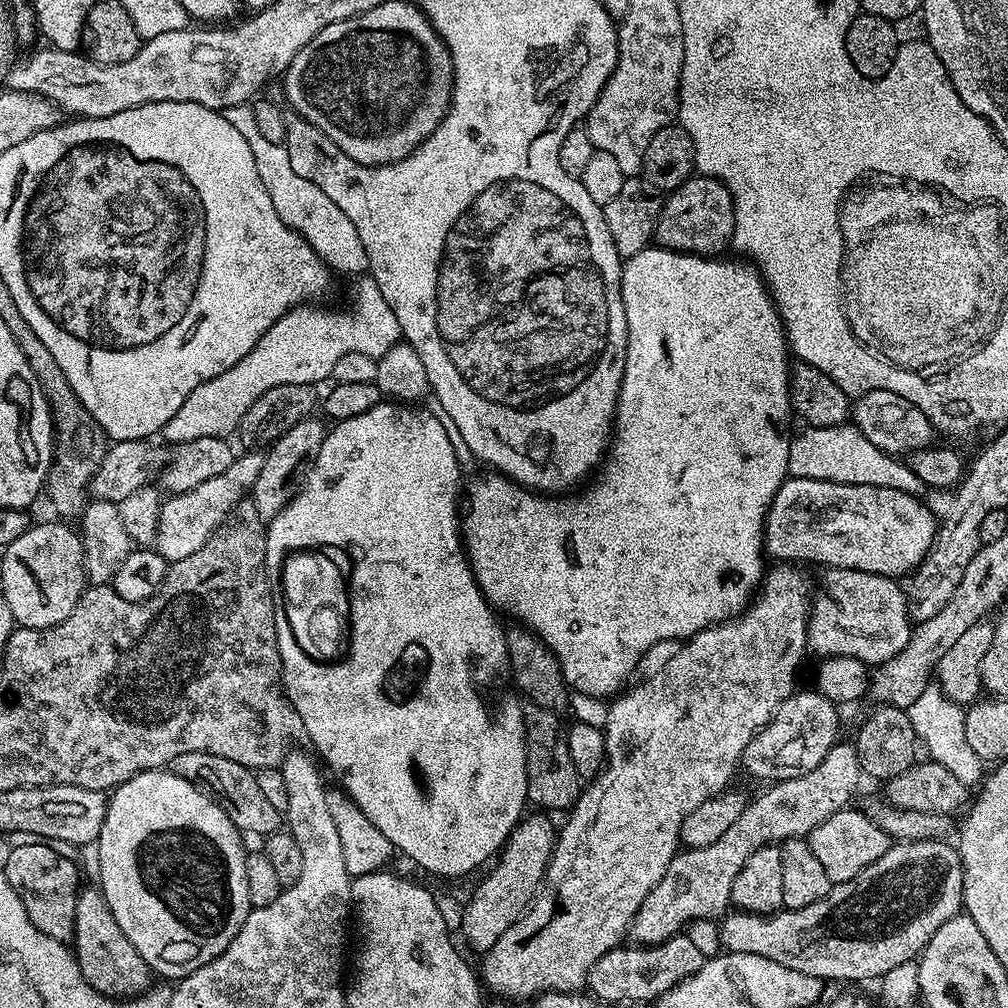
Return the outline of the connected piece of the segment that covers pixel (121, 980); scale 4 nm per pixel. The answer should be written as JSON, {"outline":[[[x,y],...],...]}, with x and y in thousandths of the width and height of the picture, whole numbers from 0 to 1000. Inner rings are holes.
{"outline":[[[80,880],[75,886],[75,918],[69,934],[81,970],[94,984],[112,990],[130,990],[152,979],[153,965],[137,946],[133,935],[121,927],[103,886],[98,880]]]}

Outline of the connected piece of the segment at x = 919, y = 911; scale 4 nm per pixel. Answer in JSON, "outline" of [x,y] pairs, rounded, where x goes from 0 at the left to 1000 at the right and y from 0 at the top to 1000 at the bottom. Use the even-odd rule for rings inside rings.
{"outline":[[[906,833],[904,835],[889,835],[881,840],[879,847],[871,851],[855,867],[843,871],[843,875],[826,877],[824,883],[812,895],[804,895],[804,899],[795,901],[784,901],[773,903],[765,908],[754,908],[752,906],[726,903],[713,914],[714,936],[721,943],[735,944],[736,946],[755,947],[756,950],[764,951],[767,954],[775,955],[776,958],[784,959],[785,962],[792,962],[796,966],[809,968],[816,974],[822,972],[867,972],[872,973],[881,963],[887,962],[889,958],[896,955],[906,954],[923,935],[927,923],[935,919],[942,911],[946,911],[953,904],[956,895],[956,858],[952,855],[951,844],[947,840],[939,841],[939,836],[932,833]]]}

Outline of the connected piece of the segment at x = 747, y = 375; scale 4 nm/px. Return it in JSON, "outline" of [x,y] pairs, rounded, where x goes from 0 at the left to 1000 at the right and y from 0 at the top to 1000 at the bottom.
{"outline":[[[640,248],[629,252],[627,255],[620,257],[617,262],[617,289],[619,292],[619,307],[621,308],[621,323],[624,328],[623,342],[621,343],[621,363],[619,364],[619,383],[613,391],[609,432],[606,434],[601,455],[596,459],[593,471],[582,481],[584,484],[580,488],[572,487],[567,490],[572,490],[572,492],[541,494],[539,491],[527,486],[518,486],[516,481],[509,480],[502,472],[483,470],[484,472],[476,472],[469,478],[468,489],[465,492],[463,489],[458,496],[458,539],[460,547],[464,550],[464,558],[468,562],[470,573],[476,576],[476,584],[484,592],[485,599],[491,601],[497,608],[499,608],[498,606],[508,607],[509,613],[512,614],[509,616],[515,617],[519,622],[526,624],[526,626],[535,631],[536,636],[548,646],[550,653],[556,658],[556,668],[560,670],[560,678],[564,684],[596,692],[610,691],[624,678],[623,670],[626,669],[627,662],[634,657],[635,647],[642,645],[643,639],[654,641],[666,636],[668,633],[685,633],[688,628],[696,626],[697,623],[704,623],[707,619],[726,614],[727,611],[737,607],[739,602],[746,598],[748,585],[753,584],[756,574],[756,563],[754,563],[756,524],[754,519],[756,514],[762,511],[762,497],[768,494],[771,483],[777,480],[780,475],[780,434],[778,435],[778,405],[780,409],[780,361],[778,365],[778,349],[780,353],[780,330],[778,322],[772,319],[769,302],[766,301],[761,289],[756,288],[755,275],[748,272],[745,265],[742,265],[743,267],[729,266],[724,259],[718,258],[719,256],[685,256],[682,250],[647,249]]]}

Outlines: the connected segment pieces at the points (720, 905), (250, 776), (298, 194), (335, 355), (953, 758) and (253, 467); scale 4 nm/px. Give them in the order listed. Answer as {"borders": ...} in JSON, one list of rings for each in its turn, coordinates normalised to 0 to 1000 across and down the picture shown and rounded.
{"borders":[[[[830,736],[821,750],[808,764],[792,772],[771,774],[754,791],[747,793],[736,804],[734,811],[704,839],[672,844],[657,875],[645,883],[641,895],[627,913],[625,929],[632,938],[655,937],[682,922],[688,913],[710,913],[723,904],[725,879],[740,853],[754,840],[769,838],[785,829],[801,830],[823,808],[833,806],[846,797],[845,785],[855,775],[853,753],[844,737]]],[[[199,746],[177,748],[177,752],[171,754],[169,762],[175,769],[185,772],[185,776],[202,785],[226,809],[228,815],[232,815],[232,819],[239,826],[251,825],[255,831],[261,831],[270,825],[279,824],[280,808],[272,804],[269,796],[260,789],[251,763],[236,756],[228,756],[228,752],[216,752],[212,748]]],[[[237,103],[221,108],[220,114],[244,142],[252,153],[252,161],[256,164],[256,177],[260,177],[260,185],[264,185],[264,192],[268,192],[268,200],[272,200],[272,208],[276,208],[276,216],[284,220],[302,239],[319,256],[319,260],[325,263],[330,271],[342,270],[348,276],[356,275],[365,270],[365,257],[363,256],[363,244],[359,244],[359,236],[355,236],[355,228],[351,228],[351,220],[335,208],[312,181],[304,181],[297,173],[292,173],[288,166],[288,153],[283,149],[281,143],[267,141],[260,137],[256,125],[252,122],[250,103]]],[[[358,273],[352,282],[349,306],[342,310],[324,310],[306,300],[289,306],[276,320],[264,327],[264,331],[260,331],[260,335],[256,335],[252,347],[248,347],[240,359],[228,363],[224,371],[216,371],[216,375],[200,379],[190,388],[188,395],[181,399],[177,411],[165,419],[162,436],[174,442],[192,438],[192,435],[229,434],[244,407],[264,387],[289,380],[316,383],[321,376],[324,378],[328,374],[339,351],[354,349],[374,355],[383,351],[399,337],[395,315],[391,315],[391,308],[387,308],[383,296],[379,296],[379,288],[375,288],[375,280],[371,280],[368,273]]],[[[923,679],[899,705],[910,733],[916,741],[918,738],[926,757],[938,760],[951,775],[959,778],[968,778],[975,773],[976,755],[958,736],[957,703],[953,699],[942,696],[930,680]]],[[[246,446],[242,449],[243,452],[235,451],[231,454],[220,470],[199,478],[197,482],[192,482],[192,486],[168,491],[160,499],[153,544],[161,550],[163,556],[170,558],[188,554],[188,550],[192,550],[192,546],[200,546],[208,530],[212,530],[212,526],[216,526],[216,522],[233,509],[234,503],[252,482],[256,470],[260,470],[262,457],[261,447]]]]}

